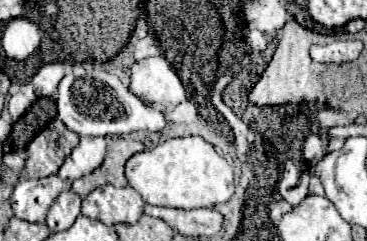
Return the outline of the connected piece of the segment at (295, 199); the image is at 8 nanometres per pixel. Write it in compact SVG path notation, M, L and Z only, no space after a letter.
M311 164L309 169L301 174L297 186L287 190L285 194L282 195L283 199L290 203L293 207L298 206L308 195L308 185L314 174L314 165Z

